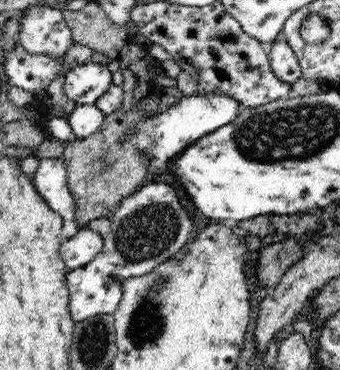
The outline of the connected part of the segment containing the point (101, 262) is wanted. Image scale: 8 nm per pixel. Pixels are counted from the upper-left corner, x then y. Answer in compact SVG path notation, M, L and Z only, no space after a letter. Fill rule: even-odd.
M169 180L150 183L127 196L110 214L111 230L103 237L102 250L86 266L71 270L66 276L74 322L82 322L96 314L112 315L121 298L120 279L152 272L189 242L194 221L180 203L180 196L184 196L182 189Z

